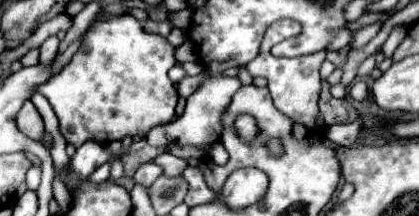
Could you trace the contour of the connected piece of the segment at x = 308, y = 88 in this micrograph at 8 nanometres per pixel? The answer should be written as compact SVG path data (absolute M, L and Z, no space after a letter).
M281 19L275 21L267 27L263 43L261 43L261 53L257 59L253 59L247 69L251 71L253 77L265 77L269 81L269 91L271 91L271 99L273 105L287 115L293 123L301 123L307 131L317 131L317 117L319 117L319 91L321 91L321 77L319 77L319 67L325 61L325 51L319 53L311 53L311 55L301 55L301 57L273 57L271 55L271 47L279 41L293 37L301 32L301 25L291 19Z

